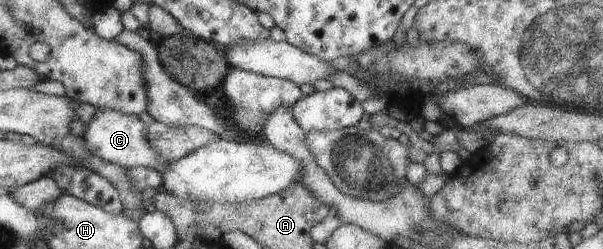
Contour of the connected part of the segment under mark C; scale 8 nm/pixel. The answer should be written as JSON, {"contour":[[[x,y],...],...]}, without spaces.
{"contour":[[[96,109],[87,123],[83,124],[82,138],[90,153],[116,166],[131,169],[131,167],[147,167],[163,173],[169,163],[163,161],[151,143],[145,137],[145,124],[137,116],[119,113],[111,109]]]}

